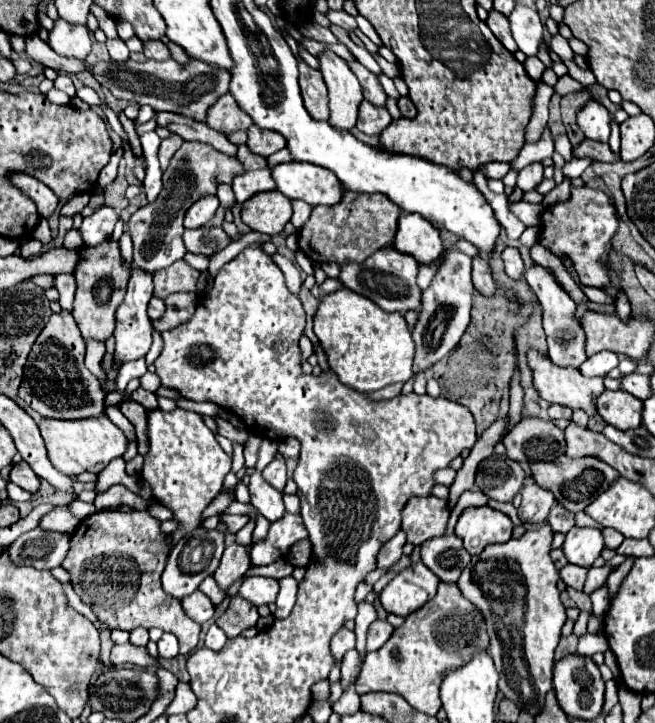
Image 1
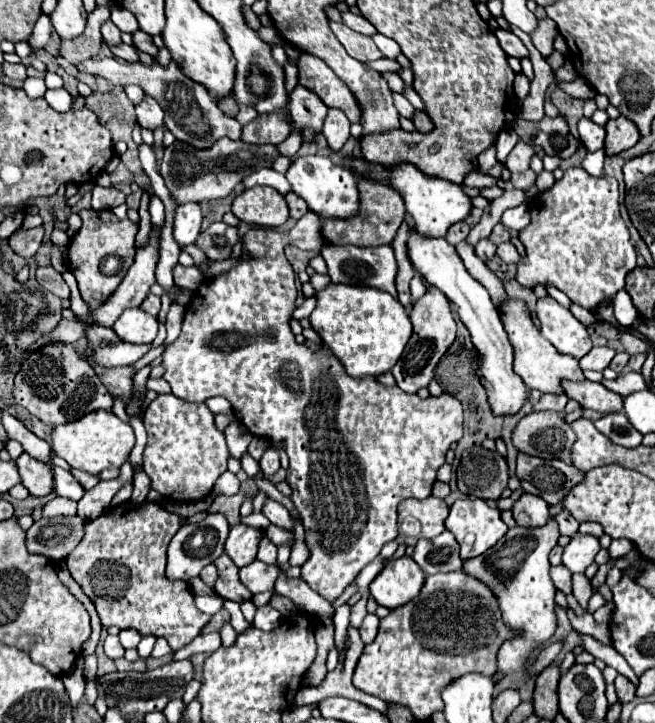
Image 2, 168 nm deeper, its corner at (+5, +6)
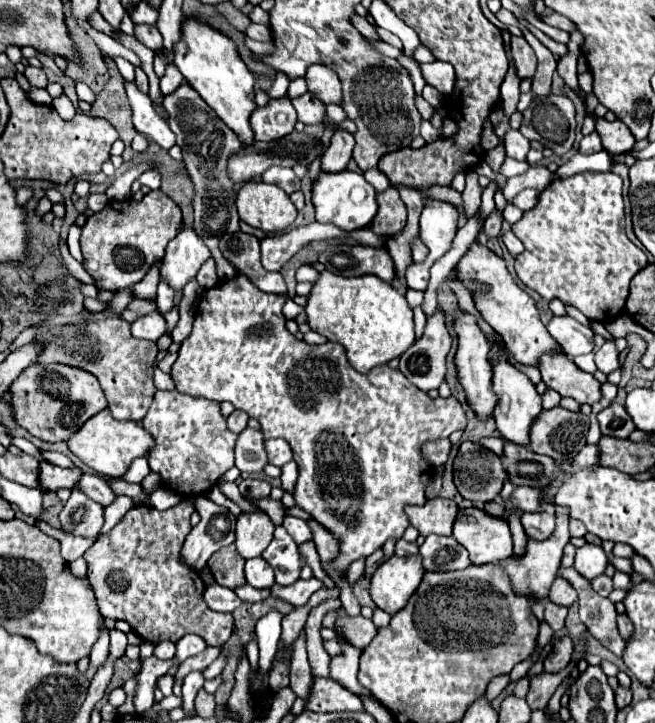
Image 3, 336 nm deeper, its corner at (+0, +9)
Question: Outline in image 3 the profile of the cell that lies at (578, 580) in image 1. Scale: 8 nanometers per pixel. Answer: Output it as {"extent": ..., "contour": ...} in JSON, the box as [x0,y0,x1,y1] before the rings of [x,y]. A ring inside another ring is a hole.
{"extent":[550,575,578,607],"contour":[[[558,575],[556,581],[554,581],[554,585],[552,585],[552,589],[550,589],[550,601],[558,603],[558,605],[570,607],[576,599],[578,599],[578,595],[576,595],[574,587],[564,577]]]}

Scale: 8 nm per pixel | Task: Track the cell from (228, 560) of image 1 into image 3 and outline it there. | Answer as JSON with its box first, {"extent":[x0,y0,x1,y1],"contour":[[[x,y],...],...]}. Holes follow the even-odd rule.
{"extent":[236,511,274,559],"contour":[[[262,511],[242,513],[236,523],[236,549],[244,559],[260,557],[270,545],[274,533],[274,523]]]}

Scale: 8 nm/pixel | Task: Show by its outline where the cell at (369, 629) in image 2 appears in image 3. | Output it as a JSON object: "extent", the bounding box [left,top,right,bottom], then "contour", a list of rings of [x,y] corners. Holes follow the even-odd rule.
{"extent":[336,611,378,649],"contour":[[[338,611],[336,633],[342,635],[346,641],[350,641],[354,647],[364,649],[374,639],[376,631],[378,631],[378,627],[374,625],[372,619],[366,619],[362,615],[346,617],[344,611]]]}

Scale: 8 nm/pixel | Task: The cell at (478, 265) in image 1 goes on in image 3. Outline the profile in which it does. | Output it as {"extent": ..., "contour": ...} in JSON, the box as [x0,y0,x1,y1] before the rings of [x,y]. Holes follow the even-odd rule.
{"extent":[484,211,502,237],"contour":[[[494,211],[486,223],[484,223],[484,233],[488,237],[500,237],[502,235],[502,215],[498,211]]]}

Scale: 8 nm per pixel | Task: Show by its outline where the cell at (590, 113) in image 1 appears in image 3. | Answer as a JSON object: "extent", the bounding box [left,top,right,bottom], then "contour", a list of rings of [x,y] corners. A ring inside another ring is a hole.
{"extent":[580,131,602,155],"contour":[[[596,131],[590,135],[584,135],[584,139],[580,141],[580,153],[590,155],[590,153],[598,153],[598,151],[602,151],[600,135],[596,135]]]}

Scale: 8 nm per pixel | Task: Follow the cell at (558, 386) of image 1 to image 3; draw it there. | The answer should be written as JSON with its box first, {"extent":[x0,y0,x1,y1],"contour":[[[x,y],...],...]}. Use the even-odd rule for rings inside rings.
{"extent":[456,243,560,367],"contour":[[[474,243],[468,253],[458,261],[456,271],[460,275],[460,279],[464,279],[464,283],[468,287],[476,287],[478,283],[486,283],[490,285],[490,291],[486,295],[476,293],[474,295],[474,303],[476,309],[480,311],[482,319],[500,333],[500,337],[504,339],[504,345],[508,347],[508,351],[512,351],[512,357],[520,363],[520,365],[530,365],[530,367],[538,367],[540,357],[542,355],[554,355],[560,351],[560,345],[556,339],[552,339],[552,335],[546,331],[546,327],[540,321],[540,313],[536,309],[534,299],[522,291],[516,281],[510,277],[506,263],[502,257],[494,255],[490,249],[486,249],[484,245]]]}

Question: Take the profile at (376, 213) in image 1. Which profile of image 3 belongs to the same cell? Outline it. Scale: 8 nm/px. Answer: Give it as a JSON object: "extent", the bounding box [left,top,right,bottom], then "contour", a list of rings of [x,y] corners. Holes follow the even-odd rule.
{"extent":[366,187,406,237],"contour":[[[388,187],[386,191],[378,193],[378,213],[366,229],[374,231],[380,237],[386,237],[396,235],[398,231],[404,229],[404,225],[406,225],[406,211],[402,197],[398,189]]]}

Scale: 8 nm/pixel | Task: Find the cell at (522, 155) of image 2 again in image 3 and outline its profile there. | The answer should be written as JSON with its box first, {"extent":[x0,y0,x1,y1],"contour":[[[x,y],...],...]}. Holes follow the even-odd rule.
{"extent":[504,129,530,161],"contour":[[[508,129],[504,135],[504,149],[508,157],[516,161],[526,161],[526,155],[530,151],[530,141],[518,129]]]}

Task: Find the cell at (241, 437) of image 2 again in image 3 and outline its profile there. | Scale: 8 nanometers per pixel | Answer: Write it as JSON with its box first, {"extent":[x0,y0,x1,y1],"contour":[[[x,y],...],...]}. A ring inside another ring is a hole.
{"extent":[236,427,268,473],"contour":[[[246,427],[236,441],[236,467],[242,473],[260,473],[268,463],[264,437],[260,431]]]}

